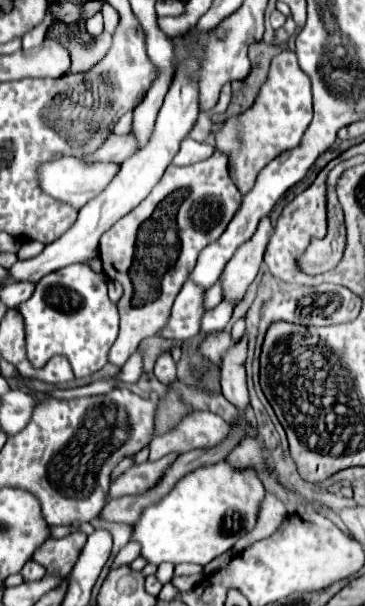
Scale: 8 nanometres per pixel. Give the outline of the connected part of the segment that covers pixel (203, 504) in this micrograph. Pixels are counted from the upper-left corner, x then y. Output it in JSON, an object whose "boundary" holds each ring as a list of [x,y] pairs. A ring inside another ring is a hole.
{"boundary":[[[220,461],[212,467],[200,467],[200,471],[192,471],[192,475],[186,475],[176,483],[176,487],[158,503],[148,507],[140,521],[136,523],[136,529],[132,531],[132,539],[142,543],[142,555],[148,563],[160,565],[164,561],[170,561],[174,565],[178,563],[198,563],[208,565],[212,559],[220,557],[224,551],[228,551],[240,537],[250,533],[256,527],[260,503],[266,495],[264,483],[260,483],[260,475],[256,471],[232,471],[228,463]]]}

